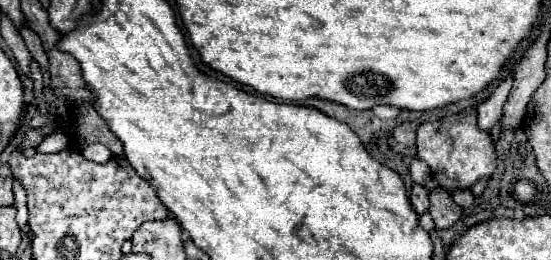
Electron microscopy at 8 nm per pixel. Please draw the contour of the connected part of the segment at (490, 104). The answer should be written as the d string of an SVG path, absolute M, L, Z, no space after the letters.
M507 75L501 81L501 85L491 93L491 97L477 107L477 127L481 127L481 131L489 133L493 129L493 125L499 123L501 109L503 109L503 103L505 103L507 95L509 95L511 83L513 83L513 77Z

